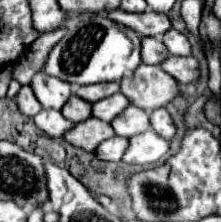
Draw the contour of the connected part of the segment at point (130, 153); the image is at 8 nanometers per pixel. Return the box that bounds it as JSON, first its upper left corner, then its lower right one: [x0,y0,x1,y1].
[122,130,168,164]

